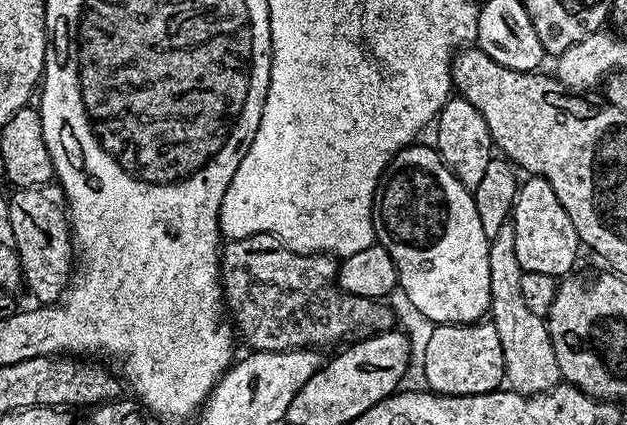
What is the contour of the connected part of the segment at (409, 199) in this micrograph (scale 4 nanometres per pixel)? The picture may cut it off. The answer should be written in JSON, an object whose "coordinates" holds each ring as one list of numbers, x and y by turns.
{"coordinates":[[413,144,405,146,388,163,388,167,384,170,384,176,380,179,380,185,377,189,375,199,372,204,372,228,374,238,379,245,384,246,391,254,391,259,396,264,398,277,398,286,408,297,408,302,421,314,424,318,429,318,432,324,467,324,470,322,481,321,491,311,492,296,490,294,490,260,488,259,488,243,489,238,486,232,482,232,482,220,478,220,478,208,476,207,476,199,473,191,467,190,460,181,454,176,454,172,450,172,450,168,446,168,446,164,440,159,440,154,431,145,420,146,421,144]]}

